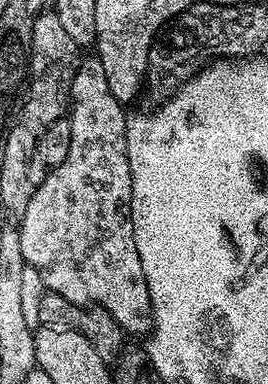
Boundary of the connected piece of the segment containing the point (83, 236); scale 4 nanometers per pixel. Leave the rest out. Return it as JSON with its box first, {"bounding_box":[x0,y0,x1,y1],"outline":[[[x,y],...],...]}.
{"bounding_box":[18,57,152,337],"outline":[[[95,57],[89,59],[81,58],[79,60],[76,72],[74,73],[74,81],[72,82],[72,97],[70,100],[70,114],[67,116],[70,121],[70,153],[66,156],[66,161],[62,161],[62,165],[51,168],[45,174],[42,185],[38,185],[38,189],[34,189],[34,197],[30,197],[30,201],[26,205],[23,215],[18,219],[18,230],[20,232],[20,244],[22,245],[22,257],[25,264],[33,266],[34,269],[41,274],[45,288],[54,294],[60,294],[75,306],[80,307],[101,307],[117,322],[124,333],[133,331],[141,337],[149,334],[152,325],[152,298],[148,292],[148,282],[143,275],[144,270],[139,261],[132,263],[132,271],[136,274],[136,279],[132,279],[129,283],[124,283],[120,287],[120,263],[116,259],[108,259],[108,227],[116,227],[120,223],[120,218],[124,221],[131,220],[132,217],[132,178],[130,177],[130,161],[128,160],[128,150],[126,149],[126,129],[128,128],[129,116],[124,115],[126,111],[125,104],[118,101],[118,97],[114,97],[114,93],[110,93],[110,84],[106,81],[106,69],[102,69],[102,61]]]}

